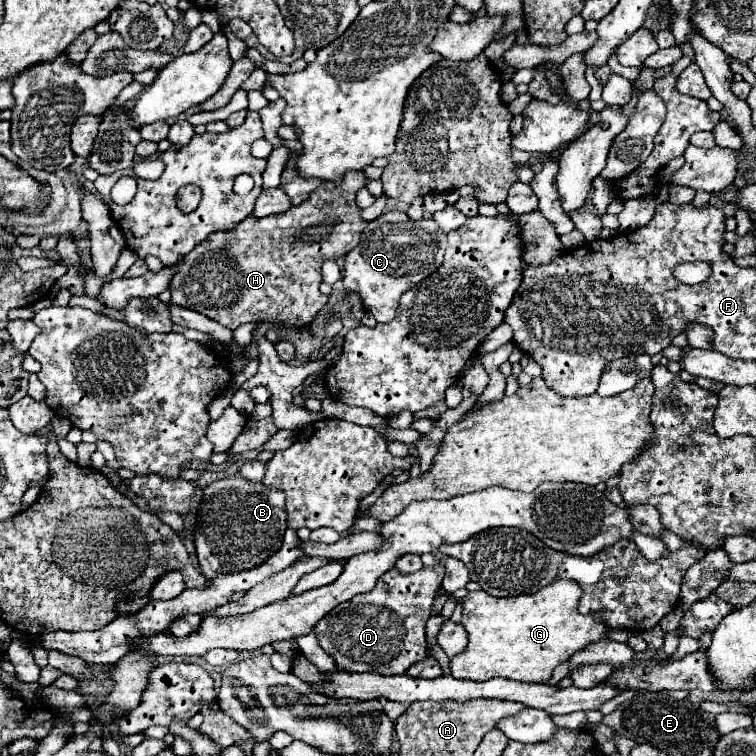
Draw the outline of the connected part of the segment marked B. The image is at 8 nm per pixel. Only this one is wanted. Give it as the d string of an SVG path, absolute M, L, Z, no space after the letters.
M236 474L234 478L222 478L208 484L202 490L202 500L196 510L196 530L194 530L194 546L202 574L206 578L212 578L216 572L240 572L240 570L250 570L250 566L262 564L280 548L284 530L286 530L286 510L284 510L282 490L264 486L262 482L256 484L248 482L240 474Z

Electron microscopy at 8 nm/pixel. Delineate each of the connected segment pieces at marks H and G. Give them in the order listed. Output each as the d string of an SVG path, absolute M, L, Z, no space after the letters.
M348 172L348 174L344 176L342 184L338 184L338 186L326 184L326 186L330 186L330 188L320 186L318 190L312 192L312 198L310 198L310 200L302 202L302 204L296 206L296 208L290 208L290 210L286 212L286 214L290 214L290 216L284 216L284 214L282 214L282 216L266 216L266 218L260 218L260 220L248 216L244 222L238 224L238 228L228 230L228 232L216 232L210 240L198 244L196 250L192 250L192 254L188 254L188 258L182 260L182 266L178 266L178 270L176 270L176 274L172 276L172 282L170 282L170 286L168 286L168 290L170 290L170 294L172 294L172 300L170 300L170 302L172 302L172 304L178 304L178 306L184 306L184 308L190 308L190 310L196 310L196 312L200 312L200 314L204 314L204 316L220 322L222 326L226 326L226 328L230 328L230 330L236 330L236 328L238 328L240 324L244 324L244 322L272 322L272 324L274 324L274 322L280 322L280 324L286 324L286 326L308 326L308 324L316 318L316 314L318 314L318 312L326 306L326 302L328 302L328 296L324 296L324 294L318 290L318 286L320 286L320 282L322 282L322 274L320 274L322 264L324 264L326 260L342 258L342 256L346 256L352 248L356 248L356 244L360 242L360 234L362 234L362 230L366 228L366 222L360 218L360 208L356 206L356 200L354 200L356 192L364 186L364 182L366 182L366 180L364 180L364 172Z
M558 580L536 594L512 598L494 598L484 590L468 592L462 600L462 626L468 630L468 646L450 660L450 674L474 682L496 676L518 682L548 682L560 662L606 636L598 618L578 612L580 596L582 590L572 580Z

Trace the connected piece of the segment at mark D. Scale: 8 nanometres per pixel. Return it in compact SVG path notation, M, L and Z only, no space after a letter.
M444 566L420 568L416 574L400 574L392 568L376 586L330 610L314 628L320 648L330 654L340 672L374 672L382 676L404 674L412 664L428 656L424 624L436 592L442 586Z

